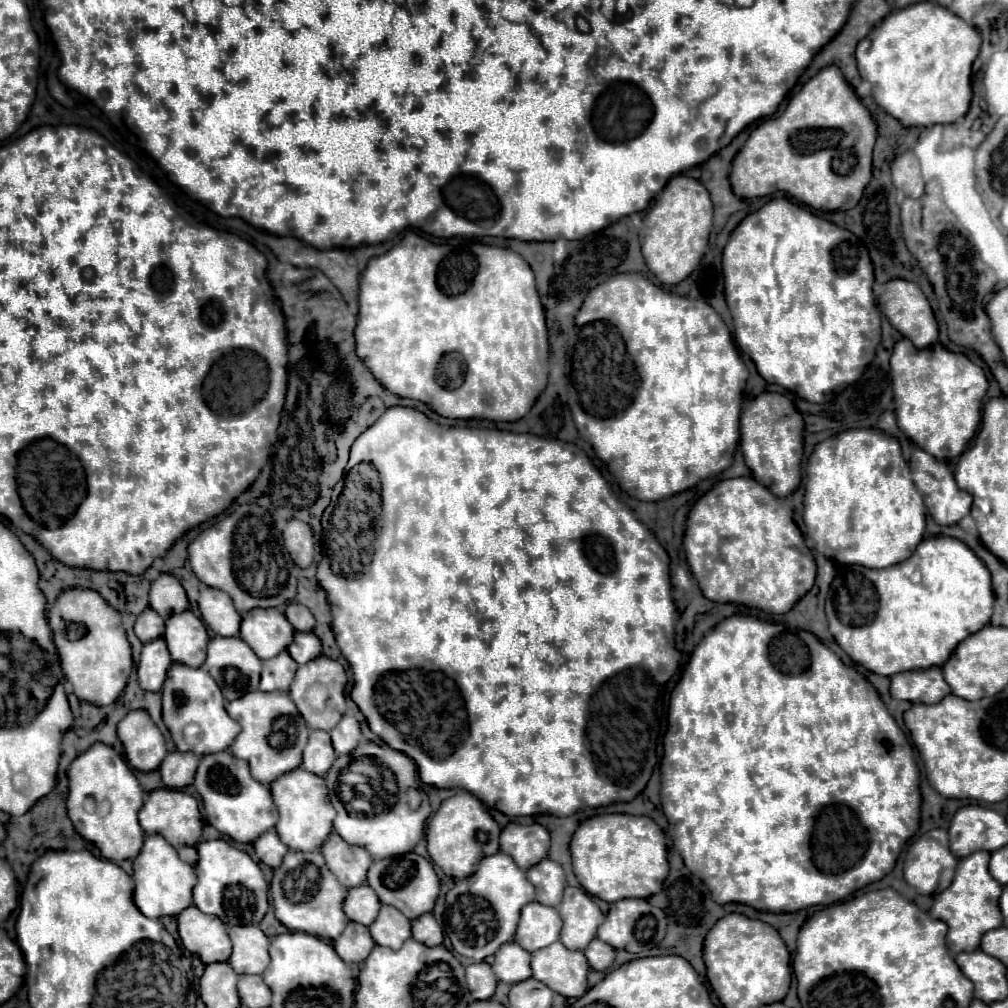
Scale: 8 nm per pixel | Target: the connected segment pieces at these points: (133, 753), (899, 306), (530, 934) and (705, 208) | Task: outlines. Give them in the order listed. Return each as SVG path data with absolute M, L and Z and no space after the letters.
M132 710L118 722L118 738L124 744L126 760L140 772L158 770L166 756L164 736L146 710Z
M890 280L884 284L884 294L878 298L878 308L890 324L904 336L914 342L916 348L928 348L938 340L938 322L934 318L934 312L930 308L928 298L918 288L918 284L908 280Z
M530 902L522 908L522 916L518 922L518 930L514 940L528 952L536 952L540 948L550 946L560 938L562 918L550 906L540 902Z
M684 174L670 178L670 182L656 198L650 212L644 216L644 226L640 230L642 256L650 272L662 284L678 284L684 278L688 278L706 252L710 228L712 228L712 202L708 190L698 180L688 178Z

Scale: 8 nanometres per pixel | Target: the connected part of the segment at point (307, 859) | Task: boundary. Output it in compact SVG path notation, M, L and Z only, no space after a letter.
M288 852L280 868L274 870L270 884L270 894L274 902L276 918L294 932L308 932L318 938L336 940L346 924L350 922L342 910L342 900L346 898L346 888L338 884L336 876L328 870L324 856L314 852Z

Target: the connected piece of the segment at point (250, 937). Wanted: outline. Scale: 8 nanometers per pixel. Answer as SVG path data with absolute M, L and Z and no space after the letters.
M256 924L238 926L238 928L230 928L228 934L230 934L232 946L234 946L228 962L234 968L234 972L238 972L238 974L262 974L270 962L270 956L268 956L268 938L260 930L260 926L256 926Z

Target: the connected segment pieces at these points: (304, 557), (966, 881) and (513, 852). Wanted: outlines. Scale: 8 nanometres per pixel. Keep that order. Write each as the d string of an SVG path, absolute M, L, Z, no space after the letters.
M292 518L284 530L284 546L290 552L292 560L300 568L308 568L314 560L314 536L312 528L302 522Z
M984 850L962 858L958 864L958 872L954 876L954 882L950 884L950 888L946 888L946 892L934 898L934 906L930 908L930 916L934 916L936 920L942 920L948 926L946 946L952 954L978 950L982 936L988 930L1002 926L1002 912L998 906L1002 886L990 876L988 862L990 862L990 852L984 852Z
M510 822L500 836L500 850L512 856L522 870L528 870L530 866L538 864L538 860L544 860L548 854L548 846L548 830L540 824L524 826Z

